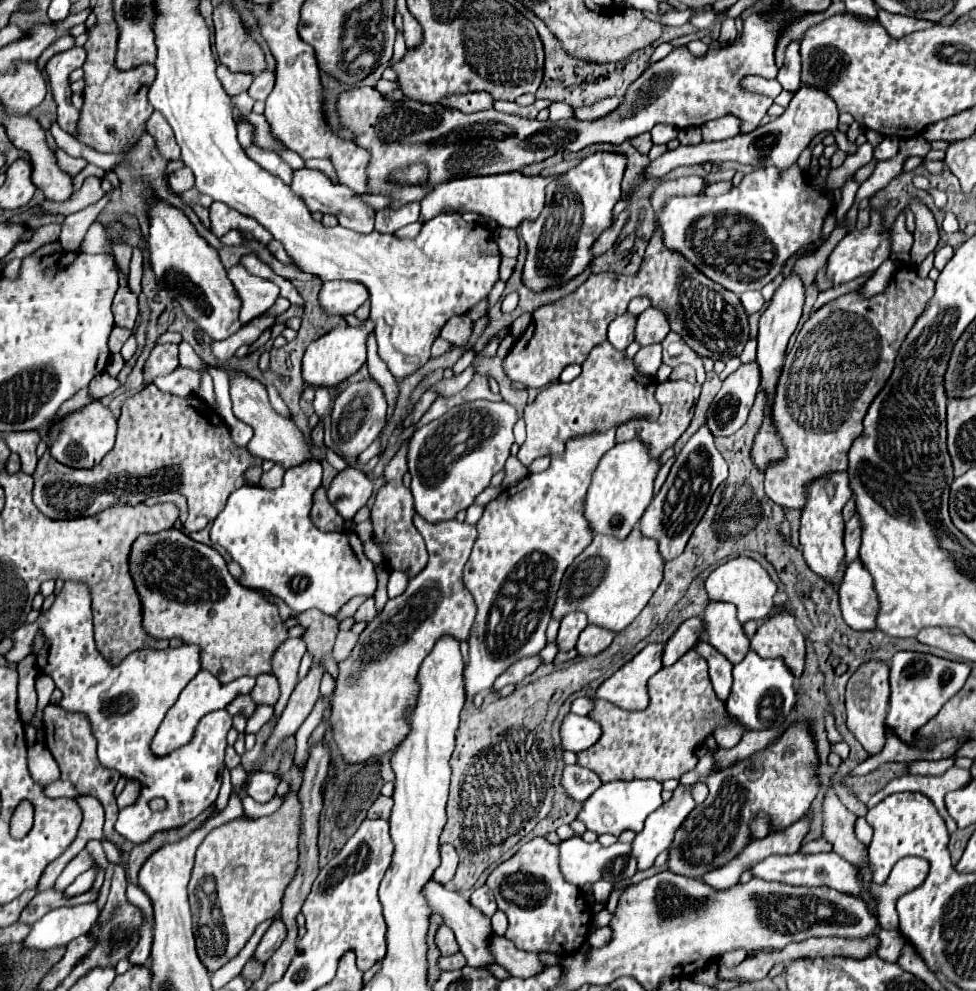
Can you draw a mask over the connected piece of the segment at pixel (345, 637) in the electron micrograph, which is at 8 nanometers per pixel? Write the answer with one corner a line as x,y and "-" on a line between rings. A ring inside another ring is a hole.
340,631
338,637
336,637
336,645
334,645
334,659
336,661
344,661
350,657
352,649
356,647
358,643
358,635
352,633
352,631

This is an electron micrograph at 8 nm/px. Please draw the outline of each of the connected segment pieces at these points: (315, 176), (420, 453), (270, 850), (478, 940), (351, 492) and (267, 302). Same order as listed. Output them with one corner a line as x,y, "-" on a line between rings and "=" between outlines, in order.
304,169
304,171
294,171
294,181
292,181
292,191
306,203
306,207
316,213
330,213
338,219
338,223
346,229
358,231
358,233
372,233
374,231
374,215
376,209
370,207
368,203
362,201
362,197
358,193
354,193
352,189
344,187
344,185
332,185
330,179
326,175
322,175
320,171
312,171
312,169
=
470,401
464,405
452,407
440,419
420,427
408,441
408,471
412,475
410,491
414,497
416,513
424,517
428,523
440,523
440,521
454,519
458,511
468,509
474,503
474,499
490,485
492,475
504,469
504,463
510,457
510,447
514,443
512,429
516,421
518,421
518,413
510,403
=
291,791
288,793
286,799
284,799
284,803
280,805
280,809
274,811
272,815
268,815
268,817
260,817
258,821
248,821
248,819
242,819
242,817
240,817
240,819
234,819
234,821
230,821
230,823
224,823
222,827
212,829
212,831
206,835
206,839
202,841
202,845
198,847
198,851
196,851
196,863
194,863
194,869
192,869
192,879
190,879
190,883
188,883
188,897
190,897
190,907
192,907
192,919
194,919
196,951
198,951
200,961
204,963
204,967
206,967
210,973
214,973
216,969
220,969
222,965
226,965
232,957
236,957
236,955
242,951
242,947
248,943
248,939
252,937
254,929
256,929
262,921
266,921
268,917
274,917
274,915
280,911
284,891
286,891
286,887
292,883
292,879
294,879
294,875
296,875
296,869
298,869
300,811
301,807
300,801
298,800
298,791
=
436,881
428,883
428,887
424,889
424,895
426,895
432,911
440,913
444,917
444,925
448,925
454,931
456,941
460,945
460,951
464,953
470,967
488,967
488,965
496,963
490,949
488,949
490,939
494,935
494,931
490,927
490,917
486,917
480,909
476,909
470,901
466,901
458,891
450,891
448,887
438,885
=
348,467
346,471
338,473
336,479
332,481
328,499
338,509
338,513
346,521
350,521
366,505
372,491
374,491
372,481
364,473
=
240,265
232,267
228,271
228,277
236,289
236,295
242,301
240,321
244,325
250,323
252,319
264,315
280,295
280,289
272,281
262,279
262,277
254,277

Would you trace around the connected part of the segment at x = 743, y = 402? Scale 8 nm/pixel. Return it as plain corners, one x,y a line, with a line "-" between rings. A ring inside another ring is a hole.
756,363
740,365
724,383
714,397
706,425
714,437
734,435
748,419
756,393
760,389
760,369

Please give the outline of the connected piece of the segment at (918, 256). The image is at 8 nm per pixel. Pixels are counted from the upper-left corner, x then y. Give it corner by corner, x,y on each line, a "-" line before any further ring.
914,201
909,208
912,209
912,213
916,217
916,231
914,231
914,245
910,251
910,257
912,257
910,261
914,265
920,265
926,259
926,255
930,255
936,249
938,227
936,227
932,213
922,203

